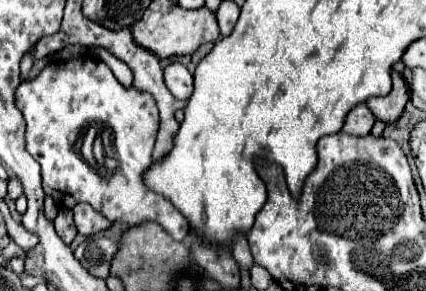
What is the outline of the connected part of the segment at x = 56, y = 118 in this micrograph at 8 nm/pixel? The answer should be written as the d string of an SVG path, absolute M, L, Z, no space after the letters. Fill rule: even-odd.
M70 59L48 63L42 73L30 81L22 81L16 89L16 107L20 107L24 121L26 121L26 151L40 163L42 167L42 189L46 195L52 195L60 207L72 209L76 203L88 203L98 213L102 213L108 221L126 223L130 227L140 225L144 221L158 223L166 233L172 235L176 241L184 241L188 233L186 219L182 213L162 195L150 191L144 185L144 171L152 165L152 147L158 133L158 109L154 99L148 93L140 93L134 87L124 89L118 79L112 75L110 67L98 59ZM92 123L100 123L108 127L108 151L112 155L114 169L108 175L98 175L96 169L86 165L76 153L76 139L80 139L82 129Z

